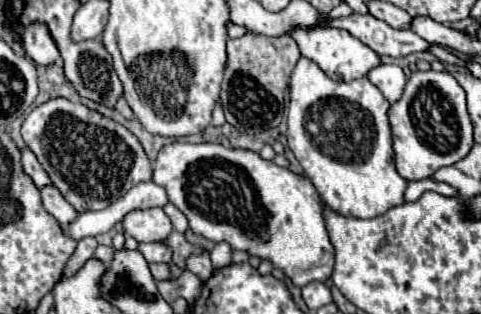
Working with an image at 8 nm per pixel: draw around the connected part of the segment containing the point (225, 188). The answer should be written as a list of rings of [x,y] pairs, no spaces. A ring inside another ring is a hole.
[[[171,142],[161,148],[153,162],[153,182],[167,190],[169,202],[187,216],[193,234],[215,244],[229,242],[233,252],[243,250],[249,256],[271,262],[275,268],[283,270],[297,288],[315,280],[327,282],[331,278],[335,248],[325,228],[323,198],[305,174],[295,174],[289,168],[277,166],[273,160],[263,160],[253,150],[225,148],[221,144]]]

